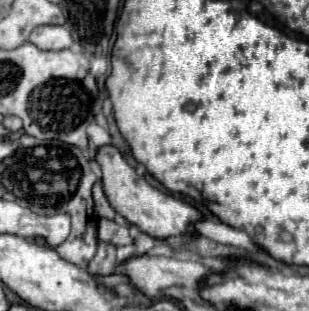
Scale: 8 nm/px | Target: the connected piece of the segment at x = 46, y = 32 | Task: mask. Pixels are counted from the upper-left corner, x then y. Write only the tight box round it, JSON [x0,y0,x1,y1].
[30,25,72,51]

